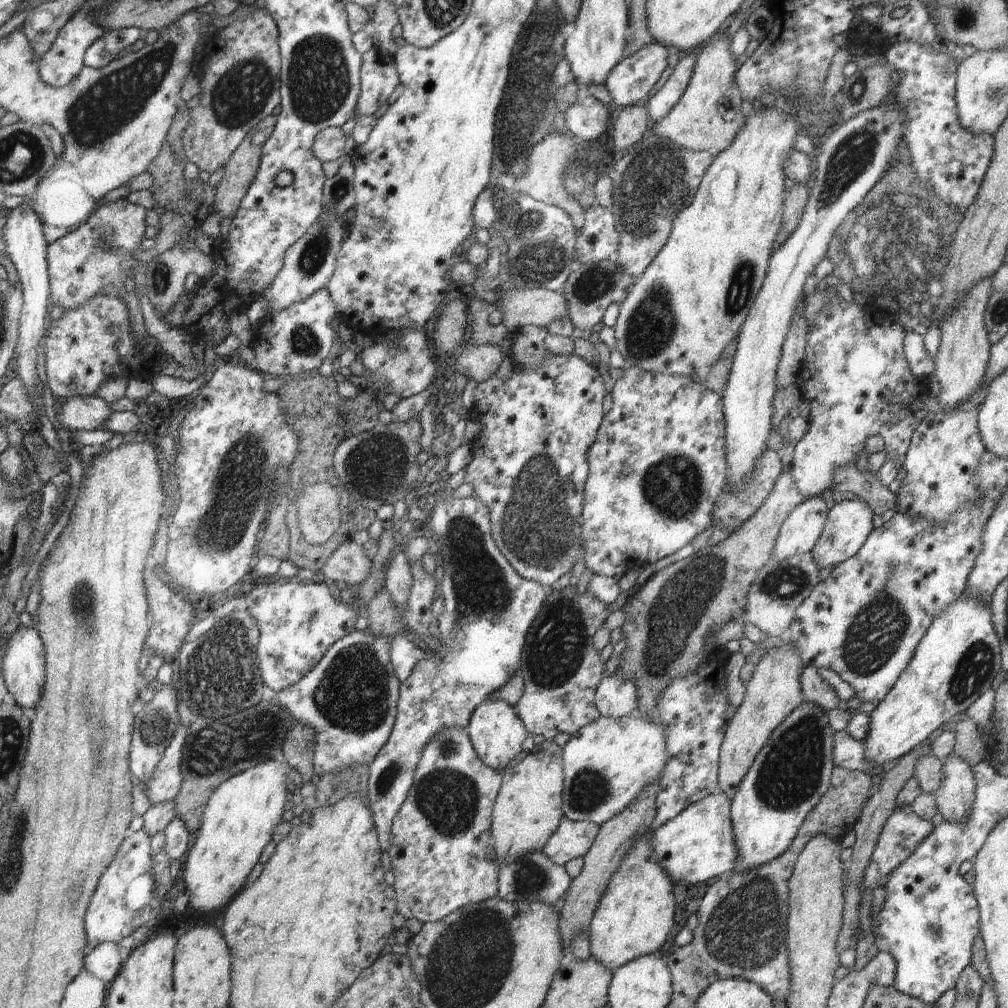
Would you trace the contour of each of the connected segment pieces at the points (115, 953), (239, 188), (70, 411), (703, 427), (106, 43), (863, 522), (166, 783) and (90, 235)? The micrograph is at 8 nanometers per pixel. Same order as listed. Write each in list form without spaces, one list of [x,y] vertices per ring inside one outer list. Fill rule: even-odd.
[[[98,944],[86,958],[86,968],[108,986],[123,967],[125,952],[115,944]]]
[[[276,115],[263,118],[240,143],[225,164],[225,172],[218,182],[213,210],[225,216],[234,214],[256,176],[261,159],[261,142],[273,131]]]
[[[77,396],[57,404],[62,427],[70,432],[97,431],[113,413],[100,397]]]
[[[628,367],[624,376],[613,384],[612,408],[603,416],[596,440],[588,449],[590,476],[584,485],[584,514],[582,514],[581,541],[583,561],[593,574],[606,579],[618,579],[628,570],[653,564],[684,548],[700,532],[713,526],[713,508],[719,495],[727,485],[727,462],[725,451],[725,416],[723,402],[718,393],[706,388],[699,380],[685,376],[672,376],[664,373],[651,373],[638,367]]]
[[[136,27],[112,29],[86,49],[84,64],[95,69],[104,68],[109,62],[115,60],[120,50],[129,48],[145,34],[144,30]]]
[[[862,500],[840,501],[830,510],[821,535],[811,550],[814,562],[822,568],[836,566],[852,558],[862,548],[868,538],[872,526],[873,510]]]
[[[182,725],[174,733],[170,744],[166,747],[160,762],[154,769],[152,778],[146,783],[145,794],[153,803],[161,803],[174,800],[179,793],[183,776],[181,771],[182,751],[186,744],[189,730],[188,725]]]
[[[127,198],[100,205],[94,212],[91,212],[88,220],[84,221],[78,228],[50,243],[47,246],[49,287],[51,290],[50,304],[56,304],[67,311],[82,306],[86,300],[100,291],[108,296],[118,296],[118,286],[124,285],[126,276],[130,274],[134,276],[134,268],[137,262],[128,256],[128,252],[136,249],[144,238],[145,228],[147,227],[145,224],[146,211],[144,207],[130,203]]]

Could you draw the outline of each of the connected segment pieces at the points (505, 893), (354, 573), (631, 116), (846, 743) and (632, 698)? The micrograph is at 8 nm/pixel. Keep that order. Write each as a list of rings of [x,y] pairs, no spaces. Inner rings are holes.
[[[542,851],[525,854],[517,861],[500,867],[498,875],[497,896],[510,902],[532,901],[552,905],[558,902],[567,893],[570,886],[570,875],[567,870],[553,860],[550,860]]]
[[[348,539],[330,555],[320,578],[330,578],[341,587],[351,587],[364,582],[372,568],[372,558],[366,556],[362,545]]]
[[[628,105],[618,114],[613,125],[612,145],[616,150],[626,150],[651,131],[646,106]]]
[[[836,731],[833,740],[833,763],[849,771],[860,771],[874,774],[869,761],[865,757],[865,748],[862,741],[856,740],[846,731]]]
[[[617,672],[604,676],[595,692],[595,705],[602,717],[630,716],[638,706],[635,684]]]

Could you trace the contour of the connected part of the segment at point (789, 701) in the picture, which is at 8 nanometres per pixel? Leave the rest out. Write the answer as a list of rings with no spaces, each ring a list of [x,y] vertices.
[[[786,638],[783,646],[767,650],[763,659],[755,666],[750,681],[745,684],[745,697],[727,726],[719,752],[718,786],[730,800],[750,770],[759,750],[767,743],[771,732],[803,703],[799,679],[803,668],[799,651]]]

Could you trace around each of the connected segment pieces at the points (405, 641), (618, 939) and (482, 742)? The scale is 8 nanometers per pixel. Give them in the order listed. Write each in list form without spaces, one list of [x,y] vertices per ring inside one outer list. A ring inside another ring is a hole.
[[[395,635],[390,656],[397,679],[401,683],[404,682],[410,676],[414,665],[424,659],[427,654],[414,645],[410,635]]]
[[[650,828],[647,834],[641,835],[633,847],[627,851],[619,869],[612,875],[608,888],[602,895],[591,920],[589,940],[591,956],[600,964],[605,965],[612,974],[617,968],[638,957],[660,952],[674,924],[674,906],[676,906],[672,891],[674,884],[665,870],[657,863],[657,856],[651,847],[652,833]]]
[[[484,700],[470,715],[467,733],[472,746],[480,760],[486,766],[494,770],[504,770],[506,764],[522,751],[523,740],[526,740],[528,732],[517,712],[506,701]]]

